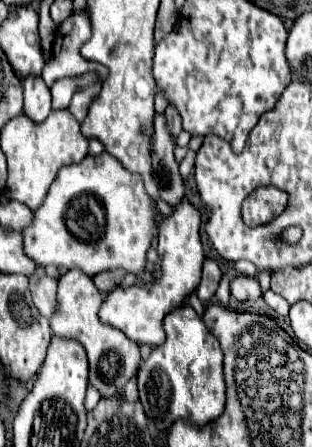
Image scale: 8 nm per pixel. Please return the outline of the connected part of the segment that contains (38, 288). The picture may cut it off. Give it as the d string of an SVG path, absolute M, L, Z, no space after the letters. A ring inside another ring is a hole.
M38 265L36 271L28 277L30 281L30 293L36 309L40 315L50 317L54 313L54 291L56 291L56 281L44 273L44 267Z

